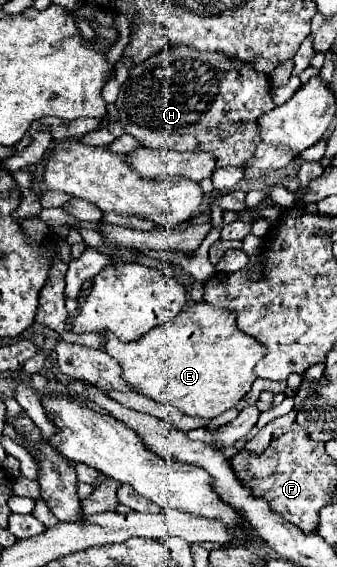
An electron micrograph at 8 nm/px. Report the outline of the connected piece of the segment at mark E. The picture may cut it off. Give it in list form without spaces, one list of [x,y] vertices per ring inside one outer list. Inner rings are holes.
[[[208,302],[188,304],[176,318],[132,342],[122,342],[108,330],[98,332],[98,336],[102,350],[120,364],[122,380],[138,394],[206,420],[236,406],[250,392],[256,380],[254,366],[264,356],[262,344],[236,328],[230,310],[214,308]]]

